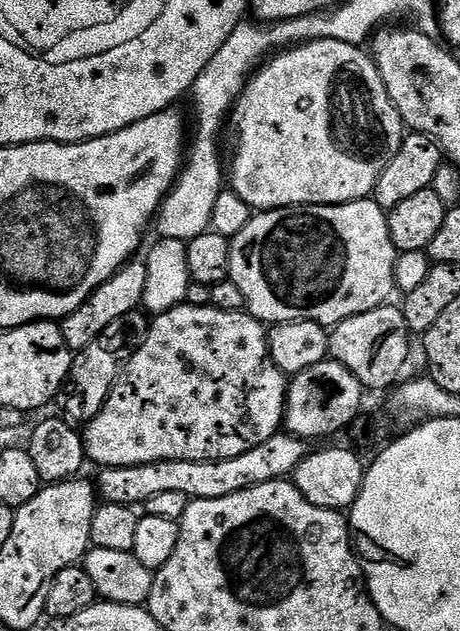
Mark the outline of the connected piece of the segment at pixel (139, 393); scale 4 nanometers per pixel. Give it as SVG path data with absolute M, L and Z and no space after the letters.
M181 304L175 309L169 309L166 313L159 313L149 322L140 344L129 354L125 362L122 374L112 387L100 415L92 419L85 426L82 433L82 442L86 445L86 455L91 462L95 461L98 467L136 467L144 463L156 463L157 461L219 461L220 459L232 459L236 455L244 455L244 451L252 451L252 447L260 447L272 435L276 435L283 428L286 415L286 391L288 388L287 374L276 367L276 363L270 358L270 338L268 329L263 322L243 311L220 311L213 305L196 307L195 305Z

